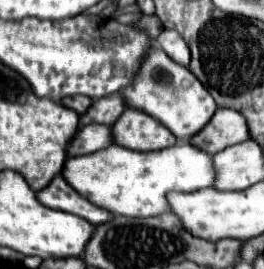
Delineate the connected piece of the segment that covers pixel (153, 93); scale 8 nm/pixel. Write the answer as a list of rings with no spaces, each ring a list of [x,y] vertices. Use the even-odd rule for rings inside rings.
[[[154,47],[150,51],[150,57],[146,57],[146,63],[138,73],[138,79],[134,81],[134,85],[124,89],[122,95],[126,97],[128,107],[136,107],[144,113],[150,113],[154,119],[162,121],[162,125],[166,125],[180,141],[188,141],[190,137],[200,133],[200,129],[208,125],[210,117],[218,109],[214,97],[190,73],[190,69],[174,63],[160,47]]]

